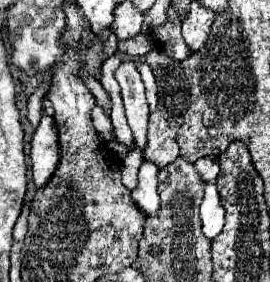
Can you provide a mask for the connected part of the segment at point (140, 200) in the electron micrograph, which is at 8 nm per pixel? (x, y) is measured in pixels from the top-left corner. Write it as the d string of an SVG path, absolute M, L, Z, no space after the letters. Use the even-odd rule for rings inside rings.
M146 161L146 191L130 191L136 207L146 215L156 215L160 211L160 195L158 195L158 167Z

